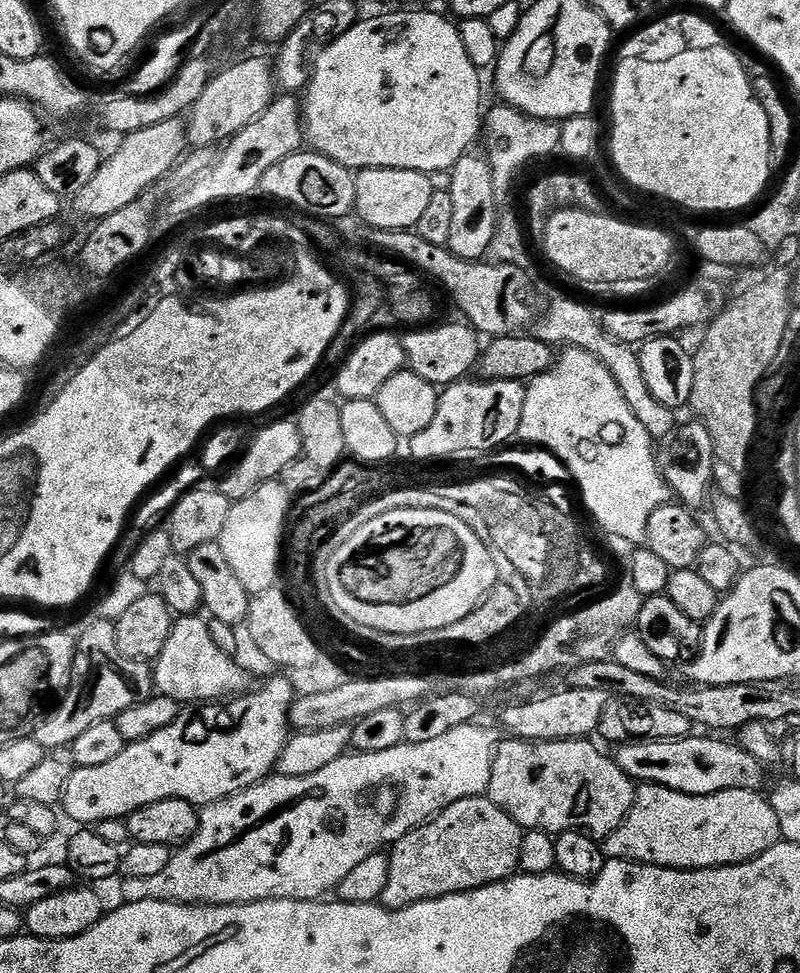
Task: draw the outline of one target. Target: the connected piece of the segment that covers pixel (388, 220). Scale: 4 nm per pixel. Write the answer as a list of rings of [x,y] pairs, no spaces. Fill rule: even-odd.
[[[362,168],[355,173],[356,177],[356,206],[355,215],[364,219],[363,223],[369,228],[382,230],[415,229],[418,218],[430,202],[430,194],[434,191],[433,177],[427,172],[402,170],[401,168]]]

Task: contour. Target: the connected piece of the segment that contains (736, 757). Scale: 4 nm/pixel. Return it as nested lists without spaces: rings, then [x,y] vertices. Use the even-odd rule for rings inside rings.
[[[689,734],[681,740],[646,741],[644,744],[622,744],[615,749],[616,765],[634,782],[657,784],[682,794],[709,796],[722,790],[760,792],[764,784],[765,761],[754,758],[739,743],[727,744],[727,739],[712,734]]]

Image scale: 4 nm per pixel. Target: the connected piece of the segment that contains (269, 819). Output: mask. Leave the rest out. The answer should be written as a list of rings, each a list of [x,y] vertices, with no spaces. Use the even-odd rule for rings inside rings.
[[[480,722],[463,724],[454,730],[449,730],[447,734],[440,735],[430,742],[418,742],[417,744],[399,744],[390,750],[378,750],[378,754],[366,754],[357,752],[355,754],[345,754],[330,762],[330,766],[325,766],[323,770],[318,770],[318,774],[310,774],[306,778],[290,778],[273,774],[261,784],[256,784],[253,788],[247,788],[245,792],[236,792],[232,796],[227,796],[225,800],[219,800],[213,804],[201,807],[200,825],[192,839],[183,845],[170,858],[170,866],[162,870],[162,874],[154,874],[154,878],[138,878],[137,880],[121,879],[120,900],[133,904],[134,902],[146,902],[147,900],[168,900],[172,904],[190,904],[193,906],[219,906],[222,904],[253,904],[263,900],[320,900],[327,894],[335,893],[336,887],[346,878],[346,874],[351,874],[360,863],[370,854],[384,852],[391,849],[406,834],[413,832],[421,824],[428,823],[434,816],[446,811],[454,802],[462,802],[462,798],[474,798],[485,795],[490,786],[490,774],[492,773],[492,763],[496,757],[496,745],[498,735],[492,728],[483,728]]]

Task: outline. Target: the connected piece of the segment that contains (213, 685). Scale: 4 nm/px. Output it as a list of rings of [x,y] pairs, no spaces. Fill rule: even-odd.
[[[199,615],[181,616],[175,621],[170,630],[170,636],[166,638],[166,646],[162,646],[162,654],[154,661],[156,668],[155,691],[161,696],[169,696],[184,706],[203,706],[209,702],[224,702],[229,698],[235,698],[245,691],[244,672],[232,661],[229,653],[223,652],[217,647],[213,639],[210,624],[207,619],[199,620]]]

